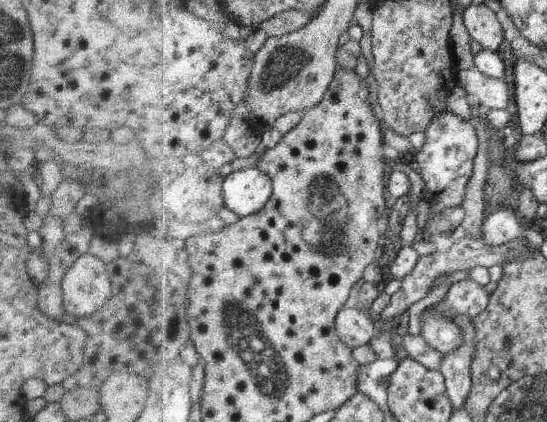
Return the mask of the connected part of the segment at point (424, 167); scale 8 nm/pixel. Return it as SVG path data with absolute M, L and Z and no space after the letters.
M445 110L432 117L424 135L426 141L422 149L412 155L416 169L428 181L428 190L434 192L439 208L461 205L466 195L466 185L472 177L474 157L478 153L478 138L472 122L468 119L464 121L460 115Z

